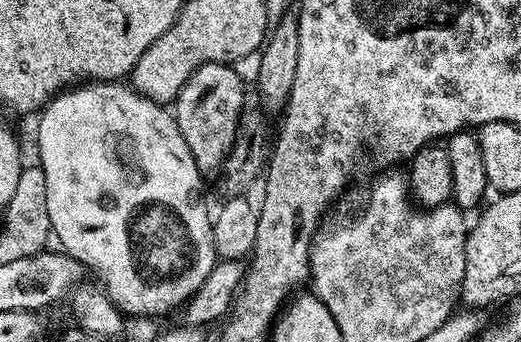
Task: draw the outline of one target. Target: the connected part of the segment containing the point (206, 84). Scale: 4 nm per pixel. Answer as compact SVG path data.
M207 63L199 67L176 94L176 124L182 138L186 140L186 145L190 145L190 153L198 165L201 176L219 176L224 164L228 162L228 155L236 144L238 132L242 127L242 116L245 114L244 90L246 84L239 79L232 65Z

